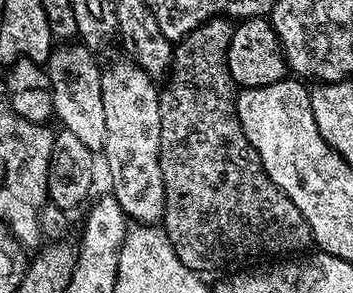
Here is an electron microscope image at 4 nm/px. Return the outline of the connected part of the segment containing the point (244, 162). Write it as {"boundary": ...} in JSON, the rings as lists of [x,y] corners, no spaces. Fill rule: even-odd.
{"boundary":[[[224,16],[213,17],[176,42],[171,72],[160,90],[159,167],[163,171],[165,196],[163,228],[171,247],[175,247],[175,255],[202,275],[210,275],[216,269],[228,270],[233,267],[228,265],[245,261],[248,257],[285,259],[290,255],[301,255],[313,245],[307,219],[303,219],[299,207],[295,207],[295,203],[291,203],[285,192],[269,178],[255,147],[251,147],[239,123],[238,90],[227,67],[227,51],[234,28],[232,20]]]}

